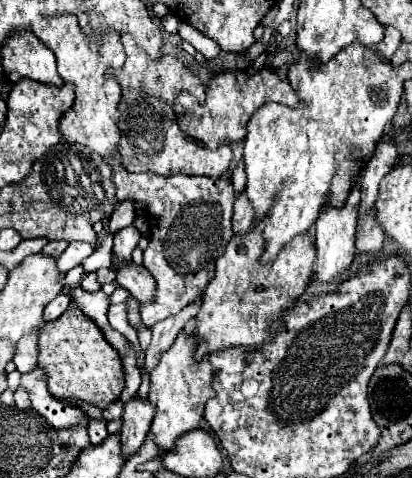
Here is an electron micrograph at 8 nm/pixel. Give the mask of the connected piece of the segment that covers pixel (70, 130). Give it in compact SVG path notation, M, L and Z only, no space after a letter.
M54 16L54 18L38 18L32 22L32 32L54 52L58 62L58 74L64 82L76 86L74 106L60 120L60 132L70 142L78 142L80 146L90 148L94 154L102 158L112 158L118 152L120 144L120 110L118 102L122 100L122 88L118 82L106 74L107 69L121 67L126 60L124 47L116 33L106 32L107 41L113 41L113 46L100 46L98 52L92 52L86 36L80 32L78 20L74 16Z

